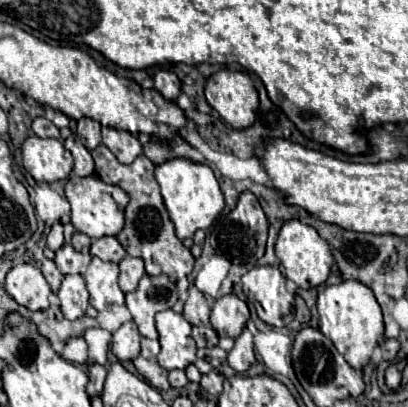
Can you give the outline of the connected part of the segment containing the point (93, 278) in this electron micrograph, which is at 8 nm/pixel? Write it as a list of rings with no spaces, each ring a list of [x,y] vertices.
[[[92,258],[84,274],[90,304],[96,310],[106,310],[112,304],[124,304],[124,292],[118,286],[118,264]]]

